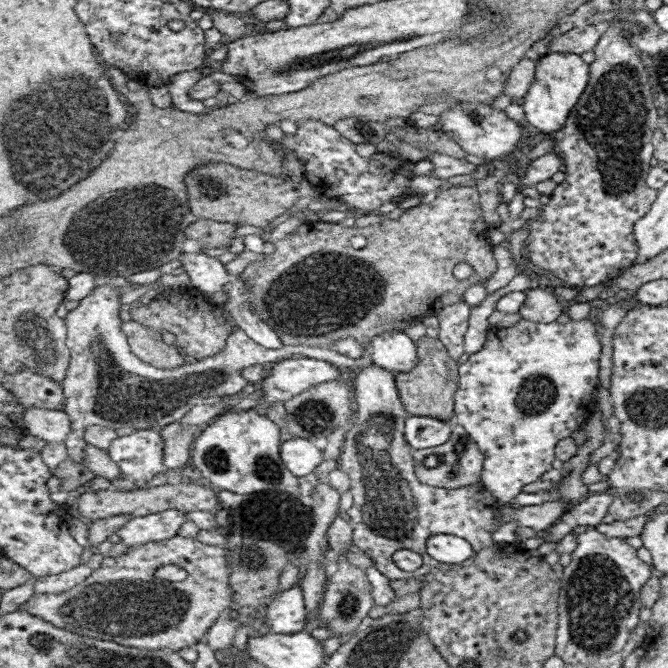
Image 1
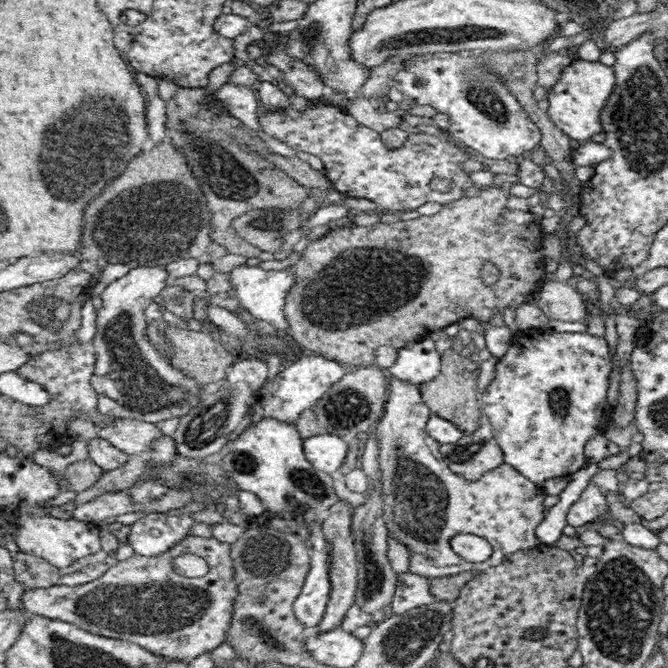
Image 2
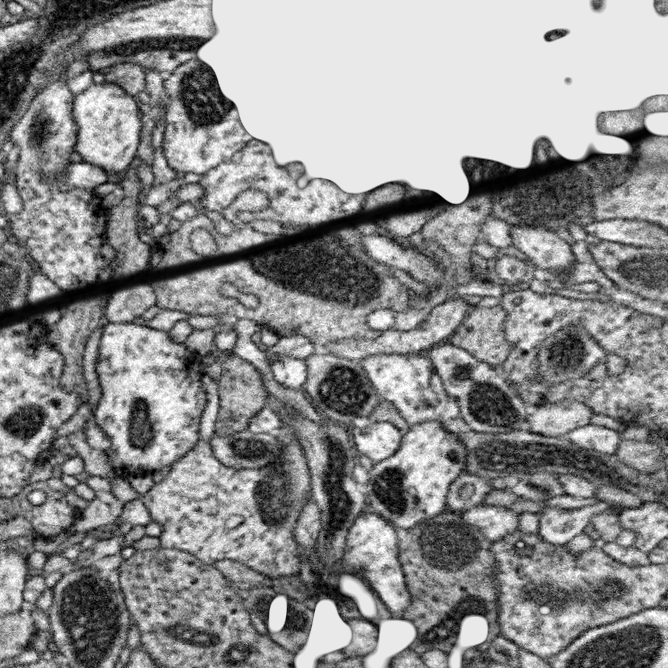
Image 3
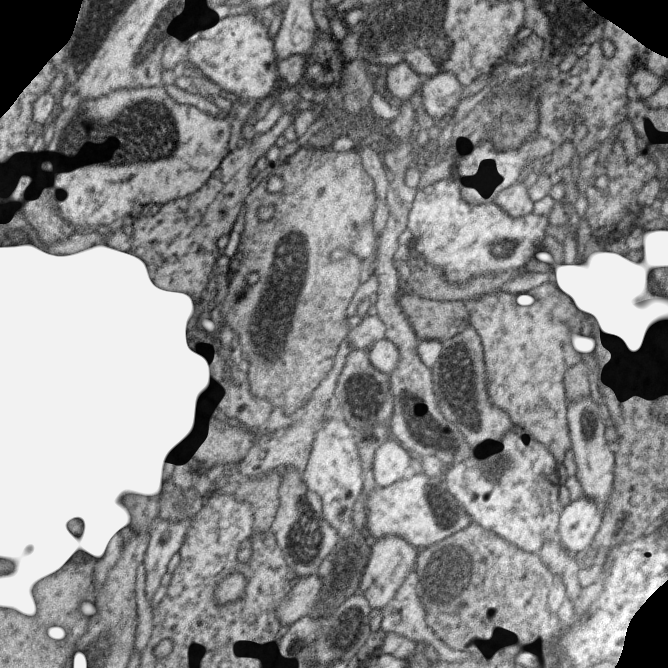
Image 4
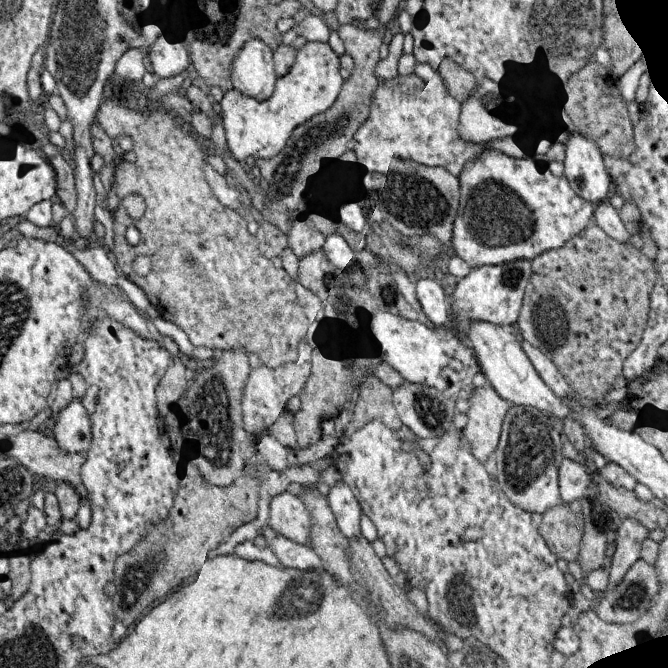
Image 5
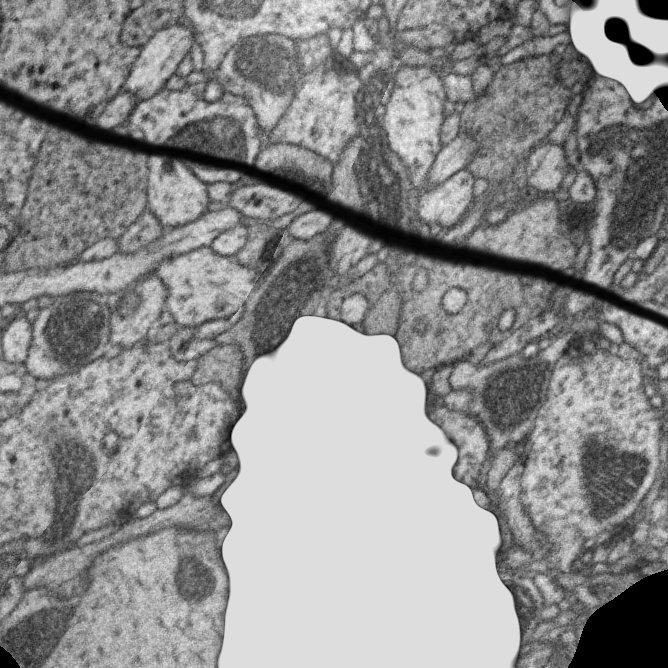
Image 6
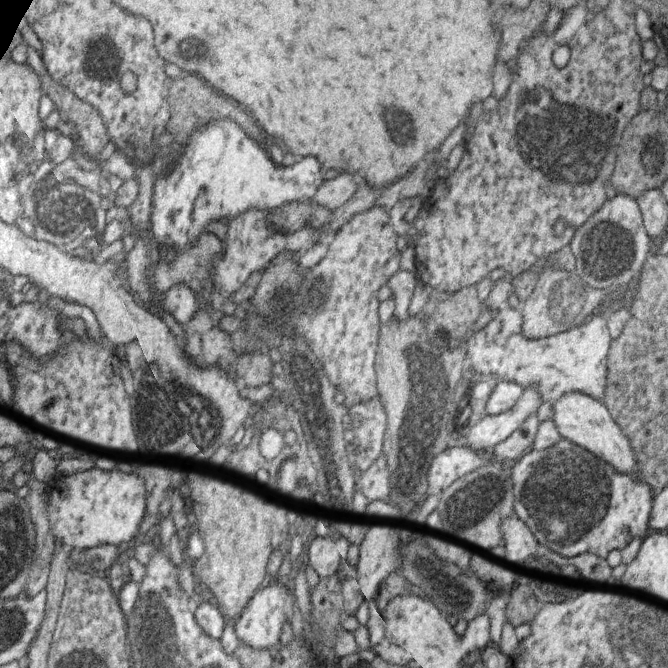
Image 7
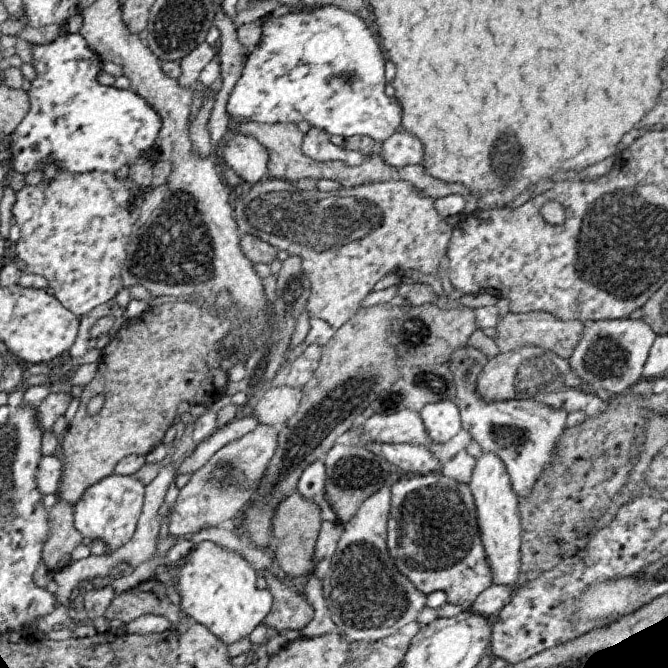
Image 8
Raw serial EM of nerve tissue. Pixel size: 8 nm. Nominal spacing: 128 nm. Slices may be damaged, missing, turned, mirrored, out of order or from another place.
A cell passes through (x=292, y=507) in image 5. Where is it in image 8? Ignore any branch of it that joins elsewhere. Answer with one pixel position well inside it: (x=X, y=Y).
(x=401, y=151)

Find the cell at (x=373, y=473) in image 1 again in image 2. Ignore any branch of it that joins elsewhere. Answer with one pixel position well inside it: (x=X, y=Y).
(x=427, y=505)

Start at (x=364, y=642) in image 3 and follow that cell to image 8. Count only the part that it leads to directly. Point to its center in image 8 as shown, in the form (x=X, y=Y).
(x=443, y=653)

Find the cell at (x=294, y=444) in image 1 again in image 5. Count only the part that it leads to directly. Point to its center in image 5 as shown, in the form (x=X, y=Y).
(x=433, y=302)

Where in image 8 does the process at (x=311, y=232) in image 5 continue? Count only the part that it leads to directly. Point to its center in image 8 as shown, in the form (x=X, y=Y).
(x=220, y=489)

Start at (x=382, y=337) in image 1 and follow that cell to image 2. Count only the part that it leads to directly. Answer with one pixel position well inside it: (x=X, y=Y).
(x=418, y=363)

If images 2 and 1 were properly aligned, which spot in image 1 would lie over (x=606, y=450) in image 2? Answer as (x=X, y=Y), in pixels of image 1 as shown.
(x=585, y=451)

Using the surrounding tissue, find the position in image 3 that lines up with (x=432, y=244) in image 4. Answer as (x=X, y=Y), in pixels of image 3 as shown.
(x=166, y=373)

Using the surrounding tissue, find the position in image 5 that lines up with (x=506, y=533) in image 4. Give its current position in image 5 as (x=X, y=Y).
(x=553, y=249)

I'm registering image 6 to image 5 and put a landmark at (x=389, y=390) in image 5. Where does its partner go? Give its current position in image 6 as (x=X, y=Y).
(x=214, y=359)

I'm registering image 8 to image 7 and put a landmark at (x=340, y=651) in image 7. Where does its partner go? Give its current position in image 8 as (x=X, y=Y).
(x=145, y=568)

